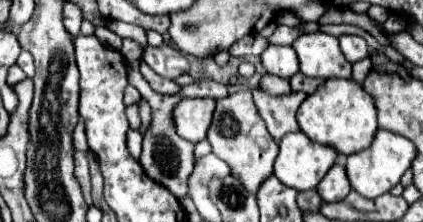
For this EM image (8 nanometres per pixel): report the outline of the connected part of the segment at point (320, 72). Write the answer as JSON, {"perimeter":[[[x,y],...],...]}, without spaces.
{"perimeter":[[[313,32],[313,34],[303,34],[293,42],[293,48],[299,56],[299,70],[305,76],[311,78],[351,78],[351,62],[343,56],[341,48],[339,48],[339,40],[331,34],[325,32]]]}

